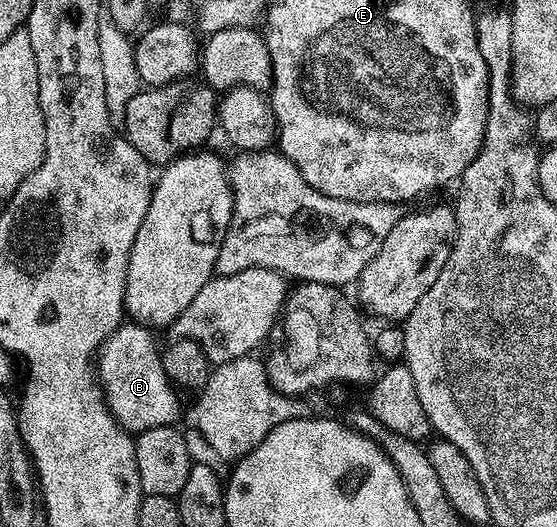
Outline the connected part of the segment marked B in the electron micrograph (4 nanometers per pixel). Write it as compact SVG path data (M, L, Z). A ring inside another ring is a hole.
M134 322L124 323L99 348L99 372L110 415L122 430L138 434L151 427L172 425L179 414L176 387L166 376L159 350L153 348L152 331Z

